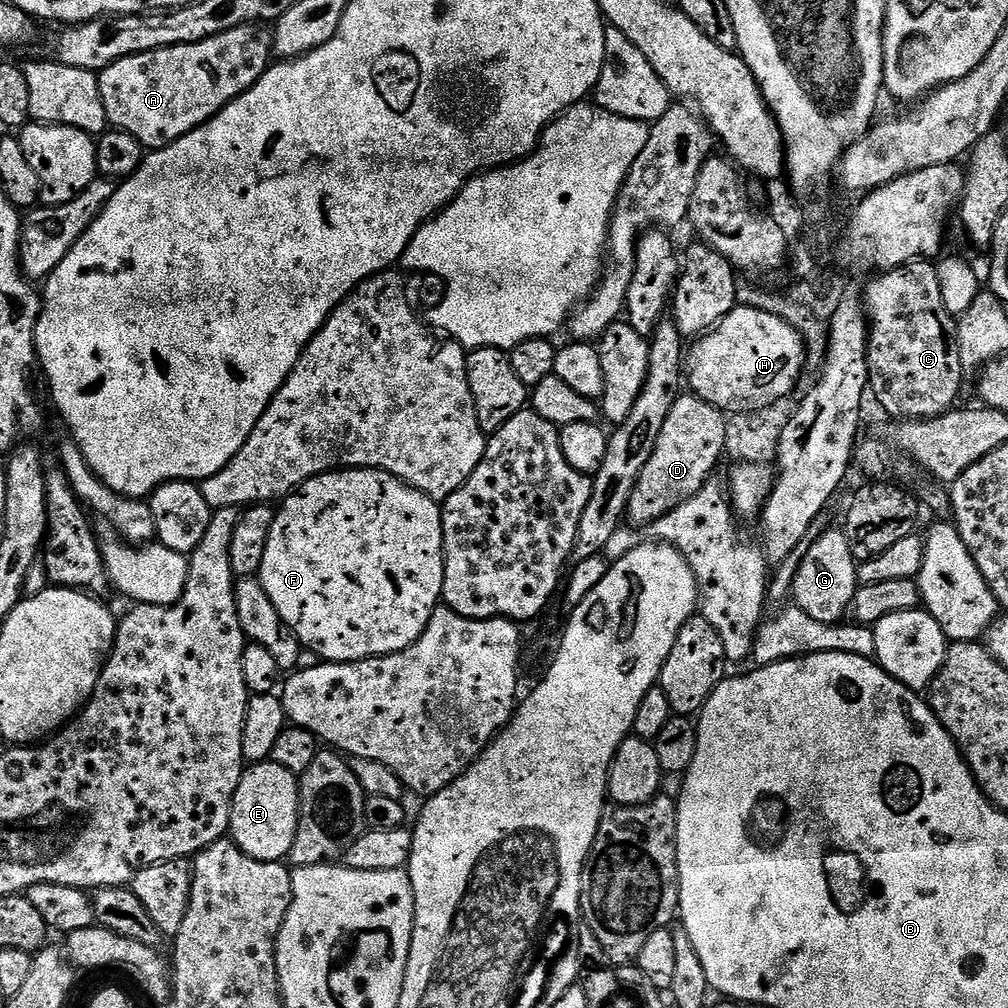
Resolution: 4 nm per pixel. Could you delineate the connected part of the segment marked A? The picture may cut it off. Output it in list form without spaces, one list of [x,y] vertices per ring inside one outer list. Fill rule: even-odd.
[[[243,24],[234,30],[226,30],[214,34],[214,38],[206,38],[202,42],[194,42],[193,44],[179,44],[178,46],[166,46],[158,50],[150,50],[142,54],[134,54],[122,58],[118,62],[114,62],[109,68],[104,68],[98,73],[100,78],[100,89],[102,90],[102,106],[106,106],[106,118],[109,125],[117,132],[125,132],[126,134],[134,134],[134,138],[138,138],[138,142],[146,150],[155,150],[157,148],[165,148],[168,144],[172,144],[178,138],[182,138],[186,134],[190,134],[198,126],[202,126],[210,118],[214,118],[221,112],[226,105],[234,102],[234,98],[238,98],[246,90],[250,90],[250,86],[254,86],[254,82],[258,82],[258,78],[262,78],[262,74],[268,69],[274,60],[274,36],[271,31],[268,32],[267,27],[260,24]]]

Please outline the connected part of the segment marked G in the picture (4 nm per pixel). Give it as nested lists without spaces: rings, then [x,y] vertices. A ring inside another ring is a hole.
[[[843,531],[824,532],[816,541],[814,540],[807,545],[808,553],[806,548],[803,553],[804,561],[792,580],[791,599],[802,610],[806,610],[810,618],[827,624],[838,624],[849,615],[852,607],[852,599],[858,587],[858,562],[850,554],[850,542]]]

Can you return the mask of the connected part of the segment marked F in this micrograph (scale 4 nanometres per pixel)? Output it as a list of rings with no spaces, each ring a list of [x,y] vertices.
[[[345,468],[335,472],[323,472],[322,475],[315,476],[312,480],[305,480],[295,492],[289,492],[279,505],[276,517],[274,518],[274,526],[270,530],[270,542],[266,542],[266,554],[262,557],[262,566],[258,573],[259,582],[266,590],[266,594],[270,594],[270,602],[274,602],[274,610],[278,610],[278,614],[282,614],[282,622],[286,622],[286,626],[298,637],[301,645],[307,651],[309,648],[316,655],[316,658],[319,658],[321,661],[330,664],[349,664],[350,662],[373,660],[376,656],[389,656],[395,652],[401,652],[406,650],[406,646],[418,642],[418,638],[426,630],[426,626],[430,622],[433,610],[441,603],[444,594],[444,535],[442,534],[441,511],[441,505],[437,501],[430,499],[430,497],[422,494],[416,488],[411,488],[409,484],[405,484],[398,477],[391,476],[388,472],[379,472],[377,468]]]

